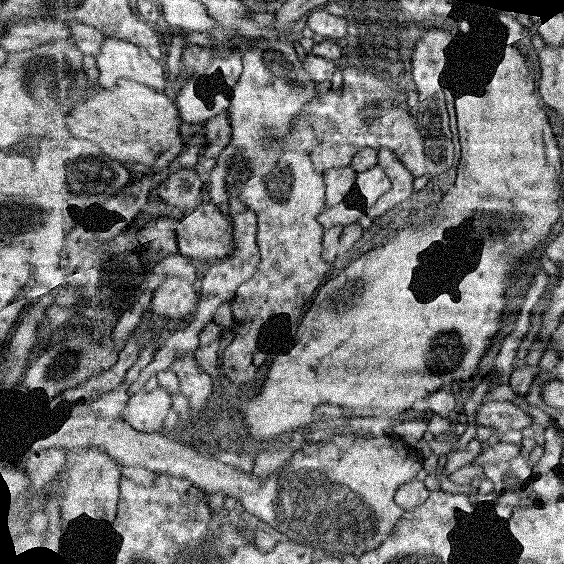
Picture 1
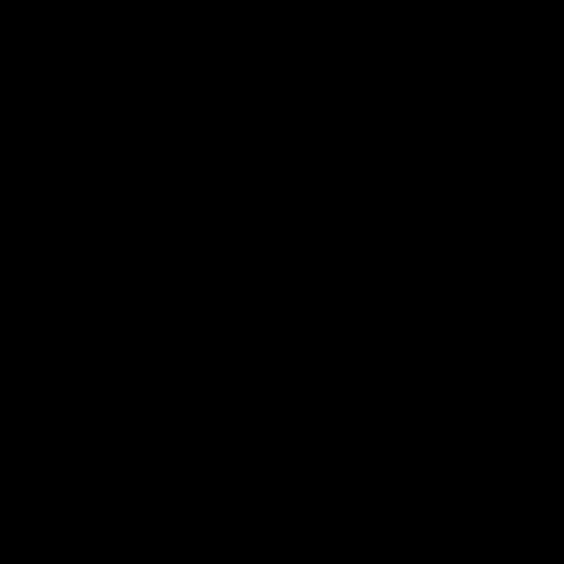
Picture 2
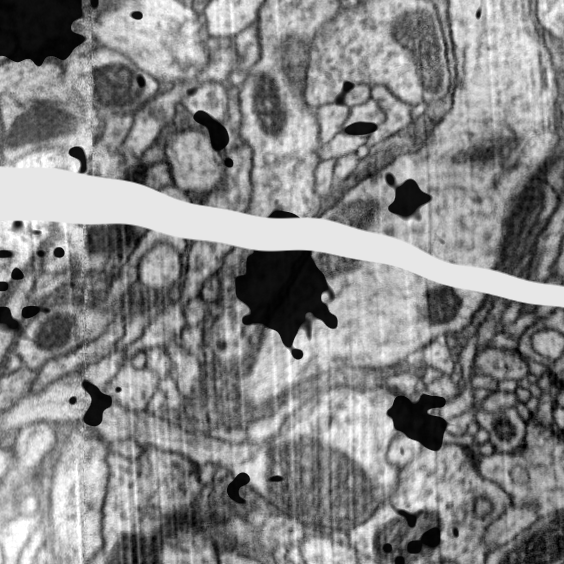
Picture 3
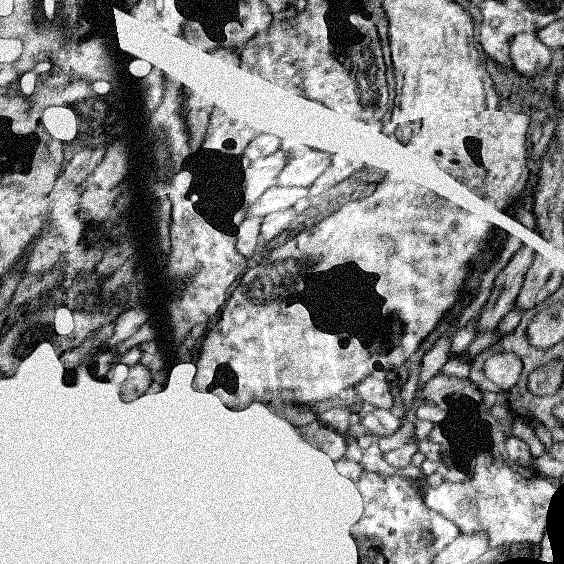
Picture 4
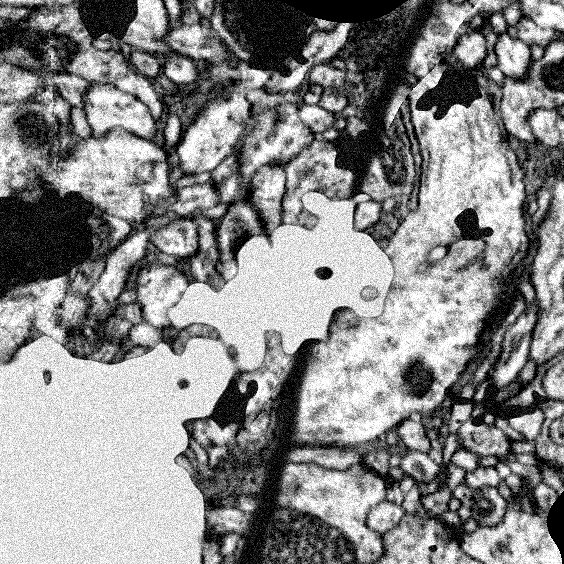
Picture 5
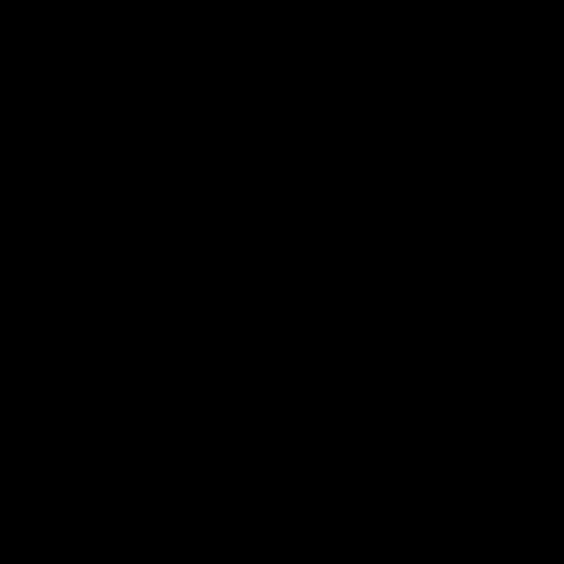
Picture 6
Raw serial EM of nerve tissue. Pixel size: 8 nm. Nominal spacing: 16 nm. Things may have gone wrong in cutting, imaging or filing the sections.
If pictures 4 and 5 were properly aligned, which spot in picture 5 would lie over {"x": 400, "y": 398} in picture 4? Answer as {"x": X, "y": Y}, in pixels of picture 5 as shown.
{"x": 435, "y": 441}

